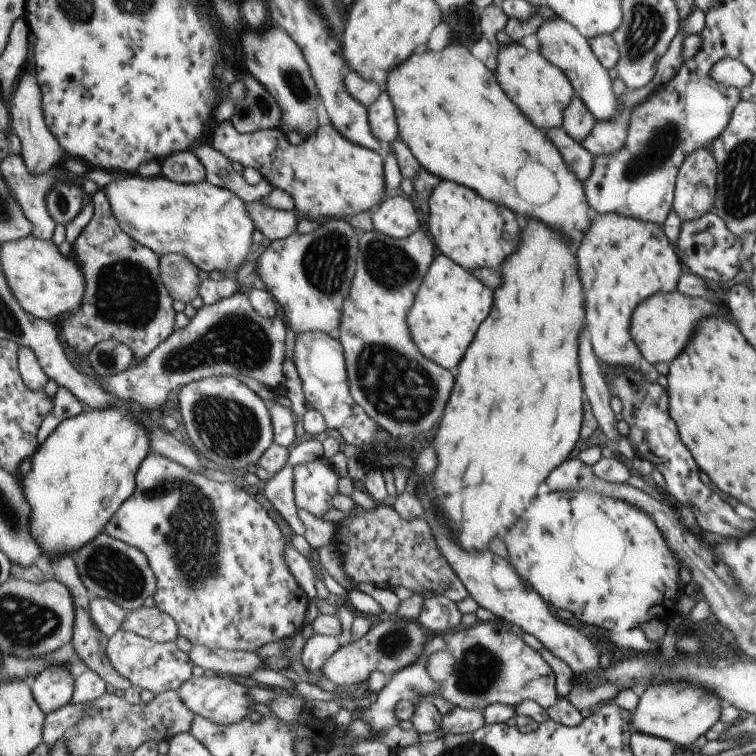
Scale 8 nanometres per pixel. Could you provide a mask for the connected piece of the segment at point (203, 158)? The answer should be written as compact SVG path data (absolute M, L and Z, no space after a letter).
M191 144L186 151L191 152L203 164L204 178L209 184L231 191L243 202L261 200L261 198L265 198L271 192L271 184L263 179L256 185L245 184L241 174L237 174L230 168L230 160L227 160L215 148L211 148L209 144L196 145Z

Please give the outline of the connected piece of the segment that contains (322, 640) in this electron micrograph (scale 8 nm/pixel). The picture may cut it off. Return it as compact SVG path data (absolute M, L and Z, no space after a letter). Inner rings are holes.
M313 635L306 640L301 650L301 664L314 676L323 679L321 668L327 658L339 648L338 636Z

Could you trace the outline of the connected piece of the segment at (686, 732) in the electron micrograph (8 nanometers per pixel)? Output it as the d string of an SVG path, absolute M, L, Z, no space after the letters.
M661 682L649 684L638 697L637 706L631 713L630 730L649 734L655 738L683 746L683 751L693 749L693 742L718 720L722 701L713 692L693 686L689 682Z

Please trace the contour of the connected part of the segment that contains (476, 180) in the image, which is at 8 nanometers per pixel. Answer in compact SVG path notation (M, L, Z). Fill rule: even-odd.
M446 45L440 51L422 48L405 62L386 72L387 96L393 106L397 138L401 139L423 170L475 190L483 200L505 206L521 218L535 218L569 242L579 242L591 224L583 184L569 170L557 148L535 128L521 110L503 94L495 75L462 45Z

